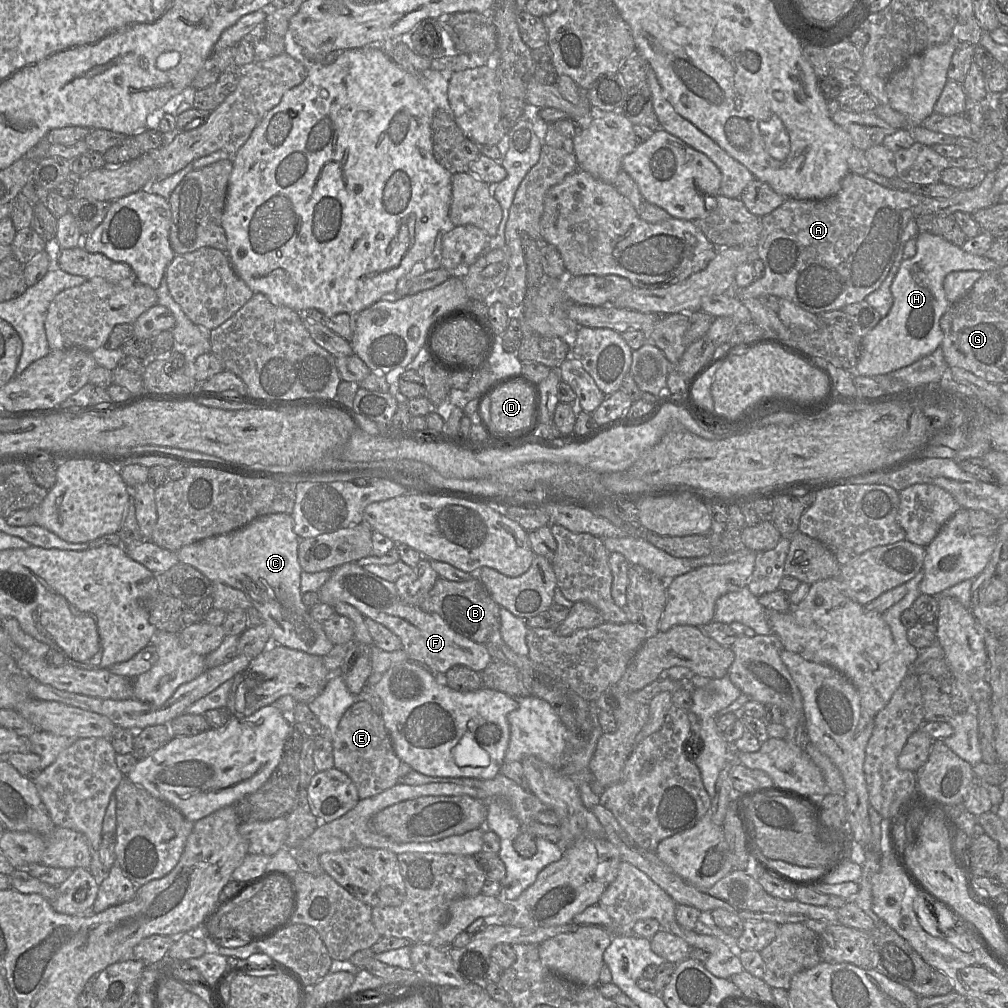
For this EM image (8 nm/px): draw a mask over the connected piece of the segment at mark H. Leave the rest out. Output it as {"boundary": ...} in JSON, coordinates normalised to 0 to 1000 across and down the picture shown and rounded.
{"boundary":[[[914,230],[910,233],[909,239],[909,252],[905,256],[896,258],[884,282],[886,303],[883,310],[854,336],[854,351],[848,364],[848,371],[861,374],[881,371],[927,349],[934,343],[937,336],[933,316],[942,303],[936,285],[938,275],[945,269],[969,268],[977,270],[992,265],[989,260],[980,257],[978,254],[961,252],[954,248],[953,245],[942,241],[931,233]]]}

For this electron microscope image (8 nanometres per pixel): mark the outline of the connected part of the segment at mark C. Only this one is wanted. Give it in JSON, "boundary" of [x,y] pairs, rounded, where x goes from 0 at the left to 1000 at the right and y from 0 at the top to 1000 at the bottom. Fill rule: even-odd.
{"boundary":[[[284,509],[266,510],[252,515],[242,523],[229,529],[203,534],[182,542],[176,547],[178,557],[191,562],[210,578],[222,578],[239,585],[250,600],[259,608],[261,616],[269,625],[270,632],[280,641],[321,652],[331,639],[324,633],[319,618],[308,609],[300,596],[298,585],[300,563],[296,556],[298,534],[292,528],[292,518]]]}

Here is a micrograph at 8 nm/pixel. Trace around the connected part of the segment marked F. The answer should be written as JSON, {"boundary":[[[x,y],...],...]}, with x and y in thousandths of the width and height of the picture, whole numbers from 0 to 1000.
{"boundary":[[[346,558],[329,565],[327,573],[315,586],[318,598],[331,602],[341,597],[352,602],[361,612],[379,619],[399,637],[406,655],[440,670],[446,663],[459,660],[477,668],[489,655],[480,639],[452,628],[435,609],[424,608],[416,601],[402,599],[395,590],[392,578],[383,576],[354,558]]]}

